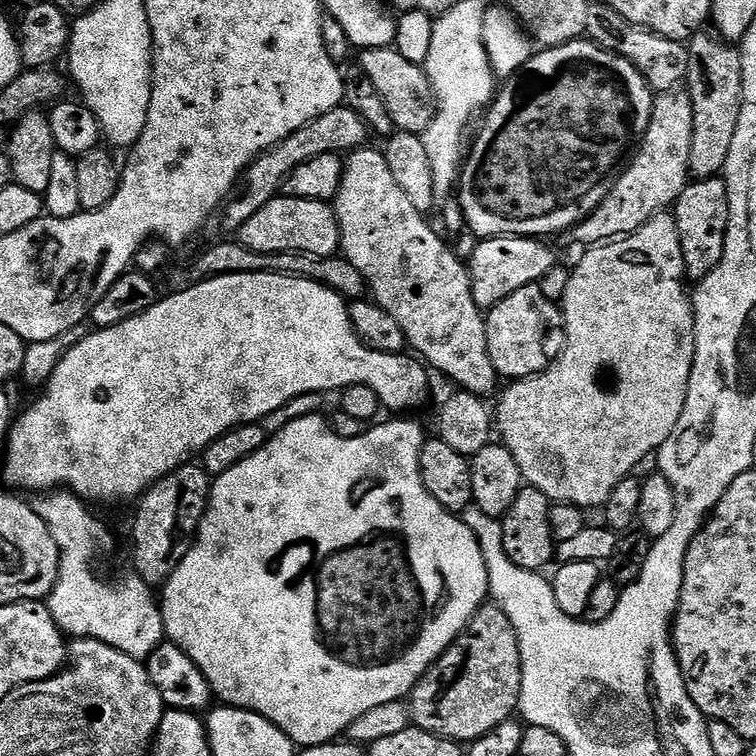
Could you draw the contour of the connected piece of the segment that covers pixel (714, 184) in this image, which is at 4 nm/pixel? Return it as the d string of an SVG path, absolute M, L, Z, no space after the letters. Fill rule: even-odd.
M693 179L686 185L682 194L676 200L674 215L682 242L684 270L687 279L692 282L705 280L722 262L724 243L728 233L730 204L728 203L728 191L723 179Z

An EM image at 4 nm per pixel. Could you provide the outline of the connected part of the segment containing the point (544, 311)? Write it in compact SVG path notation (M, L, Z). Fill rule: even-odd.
M531 284L526 286L522 290L514 290L514 294L510 294L510 298L506 298L502 302L498 302L493 308L487 313L486 316L486 342L488 343L488 349L490 350L490 362L494 362L496 367L497 377L504 378L504 376L509 376L507 379L509 381L515 382L518 380L525 380L528 376L537 376L539 372L545 372L548 369L549 364L556 359L558 353L564 347L564 313L562 311L561 305L556 304L543 292L543 287Z

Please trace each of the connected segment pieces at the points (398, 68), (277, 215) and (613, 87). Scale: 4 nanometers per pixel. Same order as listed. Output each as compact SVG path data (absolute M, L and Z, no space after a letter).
M395 47L366 48L359 53L360 68L366 70L370 82L374 82L378 90L378 98L390 110L390 118L401 132L415 132L422 134L432 124L436 117L436 95L432 89L430 78L419 64L411 64L402 54L396 52Z
M281 194L266 202L266 206L262 206L262 210L250 218L250 222L240 227L238 240L251 252L305 252L307 256L319 258L340 252L340 227L335 207L331 203Z
M581 38L571 40L557 48L544 48L537 51L524 63L523 68L507 81L508 84L497 91L486 115L483 117L484 129L476 140L476 145L470 148L470 155L463 165L458 181L458 203L460 212L464 215L467 231L472 231L476 238L491 238L494 236L530 236L533 238L549 238L555 232L567 233L582 223L598 205L606 194L616 184L616 179L624 171L634 149L639 141L644 139L650 126L650 114L654 93L646 82L644 75L632 65L629 60L622 58L609 48L599 48L593 40Z

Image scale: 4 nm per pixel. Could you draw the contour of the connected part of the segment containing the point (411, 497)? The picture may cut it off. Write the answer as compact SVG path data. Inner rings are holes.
M313 414L306 418L294 418L294 422L282 426L282 430L271 433L268 441L262 446L262 450L250 454L250 458L246 458L246 462L238 462L238 466L232 467L231 470L226 470L226 474L217 476L212 480L212 491L208 494L208 505L204 511L200 529L196 532L196 538L192 542L192 549L188 551L186 558L182 558L182 562L176 567L174 574L162 588L162 592L164 592L164 600L162 596L162 611L167 639L171 643L177 644L195 662L198 670L202 670L202 674L206 674L213 693L219 699L221 696L224 699L221 701L225 705L233 708L244 708L248 712L257 712L260 716L265 716L271 724L281 728L292 739L293 744L306 748L318 746L319 744L333 743L339 737L336 736L339 732L340 735L347 733L351 724L358 718L362 718L362 714L366 714L366 710L374 710L374 706L386 706L386 702L394 702L395 700L404 700L411 697L418 681L432 669L433 662L457 640L461 632L472 621L472 616L478 611L480 605L489 599L486 562L482 558L482 550L480 549L478 538L470 530L470 526L464 524L463 519L459 515L447 512L432 497L430 490L426 490L426 486L422 482L420 451L424 445L426 433L420 429L419 422L408 420L412 418L388 418L392 420L386 421L385 424L377 423L375 426L369 427L368 431L362 433L358 438L347 440L346 438L338 438L338 434L332 429L331 423L325 417L323 420L322 417L323 415Z

